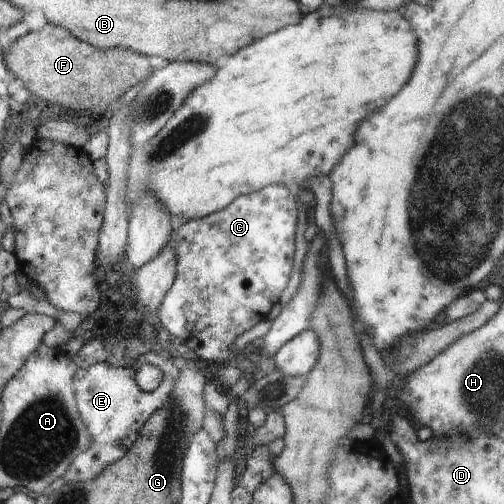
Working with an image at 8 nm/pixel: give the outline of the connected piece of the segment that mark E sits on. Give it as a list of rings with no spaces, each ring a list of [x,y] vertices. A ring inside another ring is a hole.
[[[162,354],[162,382],[156,390],[146,392],[136,384],[134,366],[116,367],[103,360],[85,369],[78,368],[73,378],[75,401],[87,426],[91,445],[70,463],[66,478],[72,482],[91,481],[104,467],[121,460],[133,442],[138,440],[144,423],[154,411],[169,402],[178,371],[172,359]]]

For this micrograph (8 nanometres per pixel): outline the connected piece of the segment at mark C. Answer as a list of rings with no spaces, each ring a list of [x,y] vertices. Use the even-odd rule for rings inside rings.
[[[271,184],[260,190],[251,192],[247,195],[236,197],[226,208],[203,216],[202,218],[189,219],[184,223],[178,223],[174,227],[170,243],[175,246],[175,257],[177,258],[176,280],[165,293],[162,304],[158,310],[158,320],[162,322],[164,328],[168,330],[171,336],[177,338],[177,341],[185,342],[190,356],[197,356],[204,360],[212,360],[219,366],[222,364],[234,364],[236,353],[233,352],[234,340],[248,332],[250,328],[256,326],[258,322],[267,318],[272,306],[280,300],[280,294],[290,280],[294,258],[294,234],[296,234],[296,224],[298,224],[298,209],[296,209],[297,197],[295,192],[288,190],[284,185]]]

